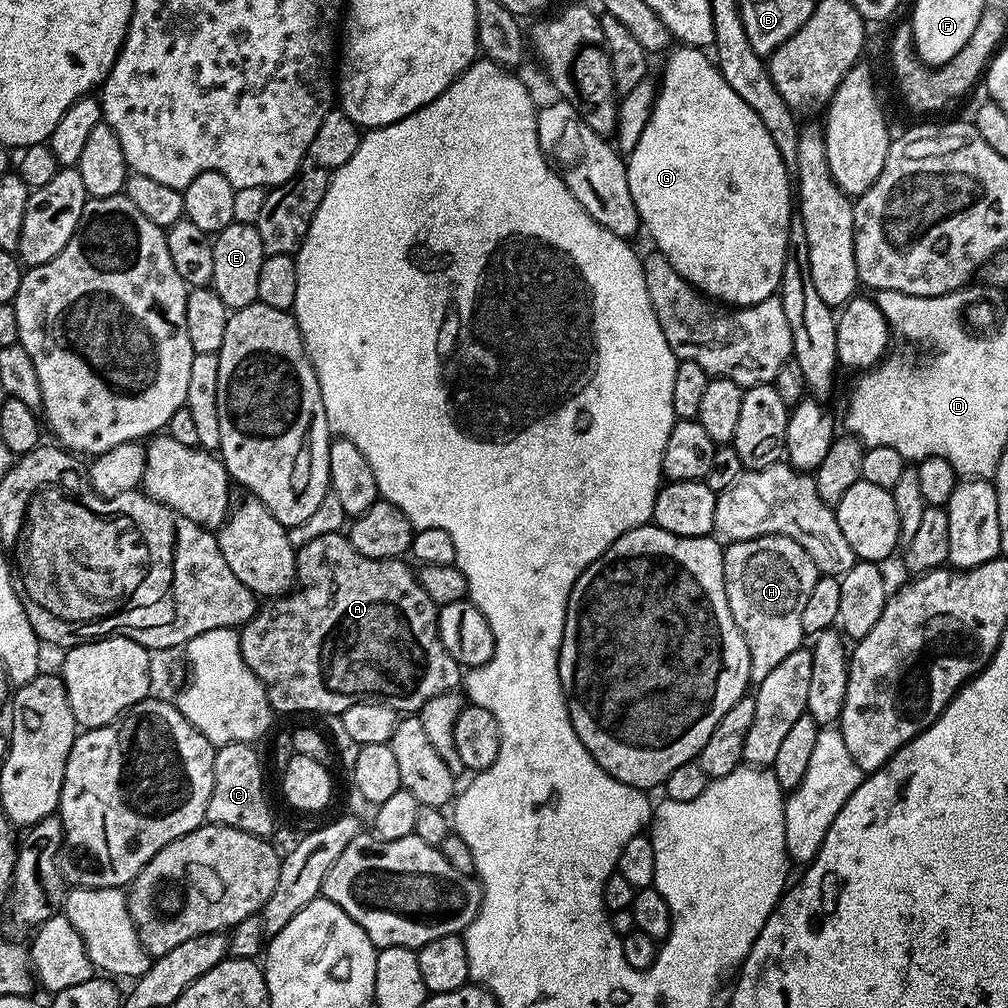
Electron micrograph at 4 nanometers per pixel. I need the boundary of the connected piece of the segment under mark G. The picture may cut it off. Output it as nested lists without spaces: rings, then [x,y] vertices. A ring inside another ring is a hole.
[[[676,46],[667,53],[667,56],[664,77],[658,80],[656,105],[652,108],[650,122],[646,122],[646,130],[642,130],[642,138],[638,138],[638,146],[634,146],[634,150],[626,156],[630,195],[634,198],[634,206],[638,206],[643,231],[645,233],[648,231],[649,238],[656,243],[653,244],[655,251],[662,253],[668,259],[670,266],[678,270],[680,277],[711,299],[728,306],[757,304],[777,295],[780,287],[782,266],[786,262],[786,246],[790,238],[790,226],[794,219],[793,177],[782,162],[782,154],[778,154],[778,146],[774,146],[766,126],[762,126],[762,118],[758,118],[758,114],[754,114],[754,110],[750,110],[750,106],[746,106],[746,102],[742,102],[742,98],[734,94],[734,90],[730,90],[726,78],[722,78],[719,68],[710,59],[705,49]]]

